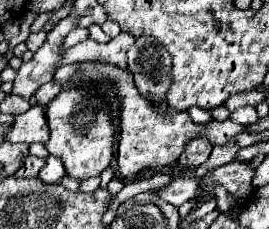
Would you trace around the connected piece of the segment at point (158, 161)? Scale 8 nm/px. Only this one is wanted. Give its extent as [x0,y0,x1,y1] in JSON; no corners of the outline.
[75,62,245,178]

